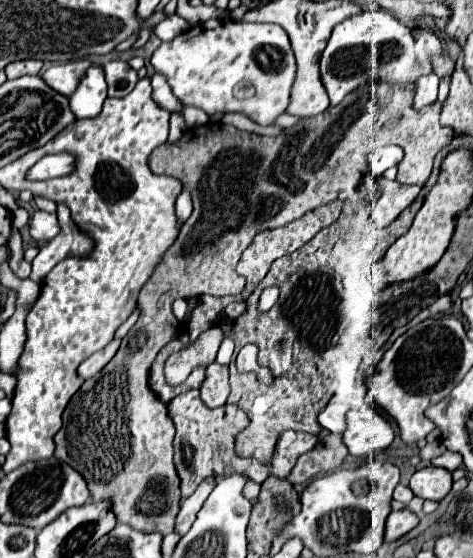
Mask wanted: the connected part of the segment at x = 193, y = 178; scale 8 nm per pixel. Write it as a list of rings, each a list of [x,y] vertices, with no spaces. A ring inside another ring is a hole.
[[[438,56],[432,62],[434,74],[440,79],[438,97],[434,105],[426,106],[416,110],[412,106],[414,100],[414,90],[416,82],[402,82],[402,84],[390,84],[384,80],[370,80],[366,86],[360,86],[358,90],[350,92],[338,106],[328,106],[326,112],[318,116],[308,116],[302,118],[296,126],[286,128],[278,136],[258,136],[258,134],[248,134],[240,132],[238,128],[230,124],[206,124],[200,128],[186,130],[180,140],[174,144],[164,142],[158,146],[150,158],[148,166],[152,174],[164,174],[178,178],[184,188],[190,190],[194,212],[192,216],[220,216],[220,218],[202,218],[202,220],[188,220],[176,242],[166,250],[166,256],[162,256],[162,262],[158,264],[156,272],[152,278],[142,286],[138,294],[138,308],[140,308],[140,318],[132,326],[132,330],[122,338],[120,350],[116,356],[90,380],[86,380],[80,390],[72,396],[68,402],[64,414],[62,414],[62,428],[56,434],[56,458],[70,464],[76,472],[80,472],[86,478],[86,484],[90,488],[92,500],[104,500],[110,498],[112,510],[118,518],[118,522],[128,524],[138,530],[146,532],[160,532],[160,534],[170,534],[174,530],[174,518],[180,510],[180,478],[176,474],[174,462],[172,462],[172,440],[174,440],[174,422],[168,414],[168,404],[162,402],[152,388],[148,386],[148,372],[154,362],[154,356],[158,350],[162,350],[170,340],[176,340],[180,334],[180,322],[172,314],[172,300],[174,298],[190,298],[190,296],[226,296],[226,294],[240,294],[244,290],[244,278],[236,274],[236,262],[240,260],[242,252],[246,246],[254,240],[254,236],[260,230],[266,228],[278,228],[284,226],[296,218],[302,218],[306,212],[314,210],[316,206],[328,204],[338,198],[340,192],[340,144],[350,130],[352,118],[362,118],[366,116],[366,108],[370,108],[368,118],[370,126],[376,124],[376,134],[378,142],[382,144],[382,126],[384,122],[390,122],[392,118],[392,144],[400,146],[404,150],[404,158],[398,164],[398,176],[396,182],[404,186],[424,186],[434,164],[436,152],[446,146],[452,138],[454,132],[450,132],[448,126],[440,124],[440,111],[444,100],[449,94],[450,80],[454,62],[448,56]],[[154,480],[154,496],[142,496],[146,494],[150,482]]]

